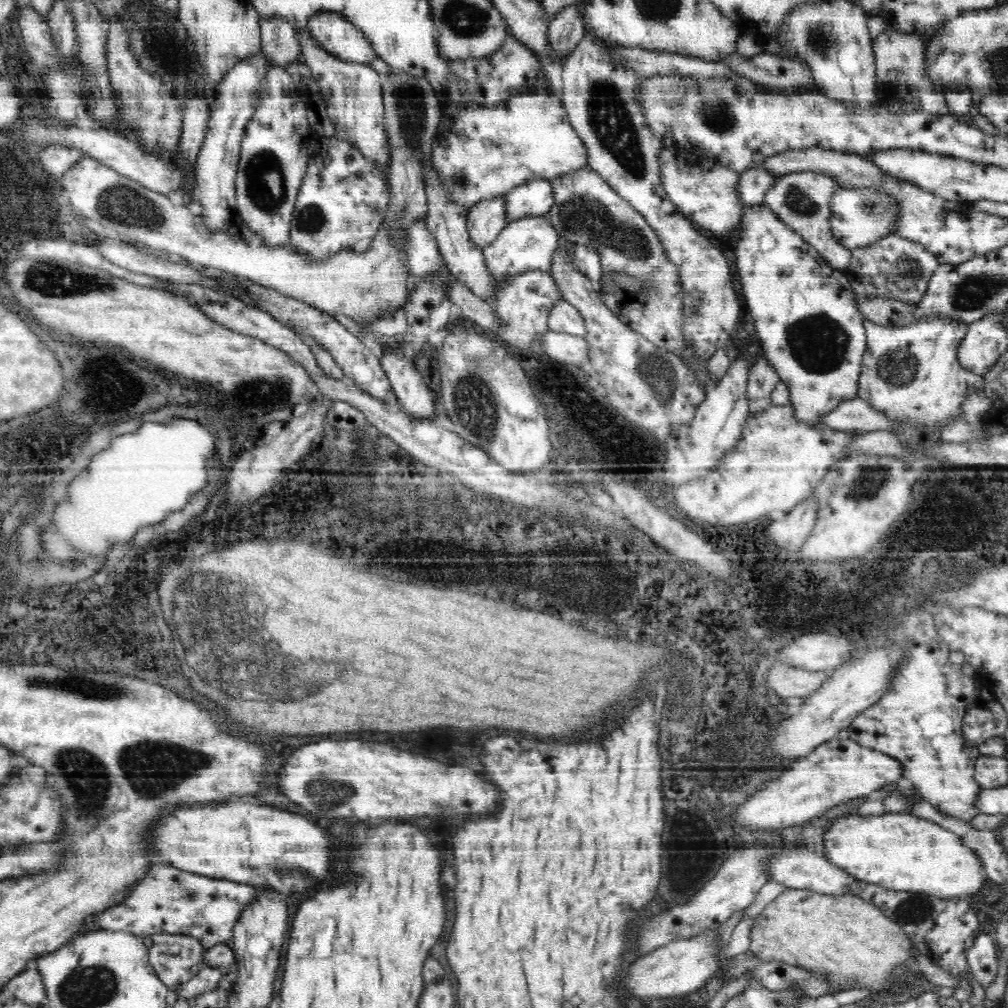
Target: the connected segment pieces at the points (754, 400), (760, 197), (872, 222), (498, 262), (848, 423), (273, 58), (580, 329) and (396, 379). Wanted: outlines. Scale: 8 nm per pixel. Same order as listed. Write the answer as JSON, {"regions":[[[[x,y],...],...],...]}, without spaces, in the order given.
{"regions":[[[[764,352],[752,364],[749,369],[747,382],[747,395],[749,400],[749,412],[752,416],[764,412],[772,405],[771,392],[778,384],[778,373],[770,367]]],[[[757,167],[739,173],[735,190],[738,192],[742,209],[749,210],[751,207],[763,205],[766,192],[769,192],[776,180],[775,175],[767,174],[767,171],[759,170]]],[[[844,188],[835,189],[830,200],[830,230],[834,238],[847,250],[866,248],[880,240],[882,236],[896,234],[896,222],[900,218],[901,205],[897,200],[881,194],[873,188]]],[[[546,214],[507,223],[493,244],[483,250],[487,274],[491,275],[491,282],[495,283],[495,288],[488,294],[486,300],[495,303],[500,288],[512,282],[514,276],[525,274],[527,271],[551,272],[552,256],[558,246],[560,246],[560,238],[555,228],[547,222]]],[[[861,396],[845,399],[832,414],[825,415],[825,424],[832,430],[844,432],[867,433],[891,428],[887,416],[871,410],[870,404]]],[[[260,18],[259,23],[262,50],[274,69],[282,70],[282,67],[303,62],[303,50],[296,31],[284,19]]],[[[565,299],[555,301],[551,306],[551,311],[547,313],[547,323],[550,330],[576,337],[583,337],[586,332],[584,319],[578,310]]],[[[385,347],[382,350],[380,364],[395,392],[402,410],[414,418],[432,420],[436,416],[436,404],[432,392],[426,390],[420,374],[412,361],[404,357],[403,348]]]]}

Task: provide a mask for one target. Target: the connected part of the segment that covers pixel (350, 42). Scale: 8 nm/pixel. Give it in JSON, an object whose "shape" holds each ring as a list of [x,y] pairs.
{"shape":[[[325,12],[308,19],[304,34],[327,55],[345,63],[369,65],[377,57],[362,31],[334,12]]]}

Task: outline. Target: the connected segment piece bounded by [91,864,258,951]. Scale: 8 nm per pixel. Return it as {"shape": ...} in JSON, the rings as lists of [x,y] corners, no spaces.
{"shape":[[[157,864],[136,886],[132,894],[118,906],[108,908],[94,916],[92,922],[104,930],[127,932],[145,937],[152,934],[183,934],[193,936],[207,951],[216,944],[228,944],[233,940],[233,928],[246,908],[257,902],[256,887],[232,883],[230,880],[211,879],[180,871],[174,866]]]}

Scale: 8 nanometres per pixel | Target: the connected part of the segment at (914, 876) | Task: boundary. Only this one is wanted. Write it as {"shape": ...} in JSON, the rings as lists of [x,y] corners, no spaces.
{"shape":[[[882,814],[859,817],[849,815],[835,820],[824,833],[824,856],[832,864],[846,869],[854,878],[879,885],[891,891],[908,891],[928,894],[939,899],[957,899],[974,896],[986,886],[982,876],[982,860],[976,852],[962,843],[961,836],[933,821],[908,814]]]}

